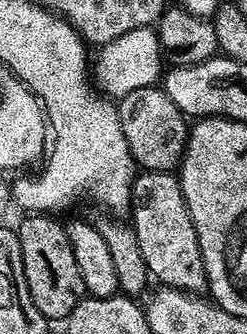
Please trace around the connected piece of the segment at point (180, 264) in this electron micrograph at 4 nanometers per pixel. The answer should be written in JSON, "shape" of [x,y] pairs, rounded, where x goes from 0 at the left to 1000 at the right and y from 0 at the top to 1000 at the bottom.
{"shape":[[[571,509],[534,539],[534,614],[526,623],[526,677],[559,710],[559,746],[575,746],[575,781],[591,781],[603,826],[636,850],[700,859],[713,868],[826,877],[842,871],[834,793],[818,781],[818,746],[802,734],[802,698],[745,608],[745,581],[725,533],[692,512]]]}

